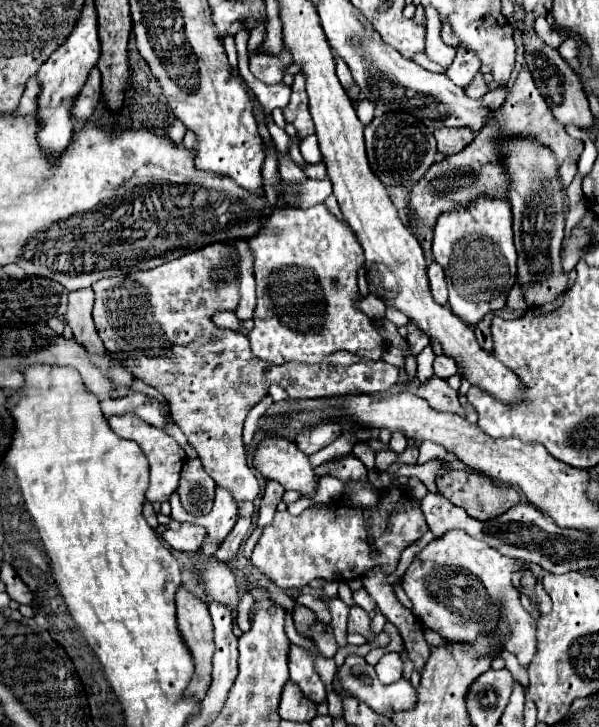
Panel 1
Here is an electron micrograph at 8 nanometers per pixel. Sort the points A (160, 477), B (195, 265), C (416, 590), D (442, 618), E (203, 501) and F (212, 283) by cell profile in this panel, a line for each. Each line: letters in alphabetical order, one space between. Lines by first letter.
A
B F
C D
E

